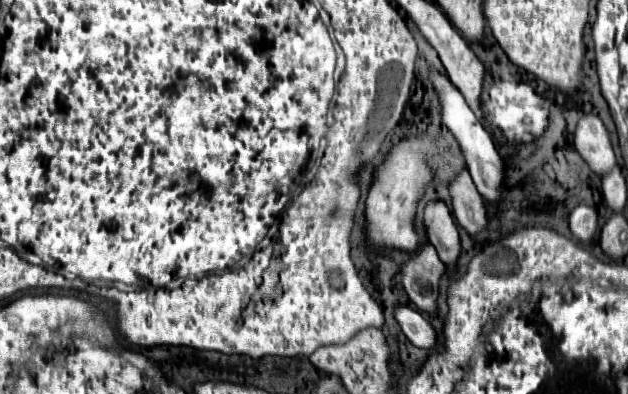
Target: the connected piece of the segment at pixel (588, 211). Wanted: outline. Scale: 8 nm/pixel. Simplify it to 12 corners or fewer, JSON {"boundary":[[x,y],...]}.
{"boundary":[[580,204],[570,214],[576,240],[590,242],[598,230],[598,212]]}

